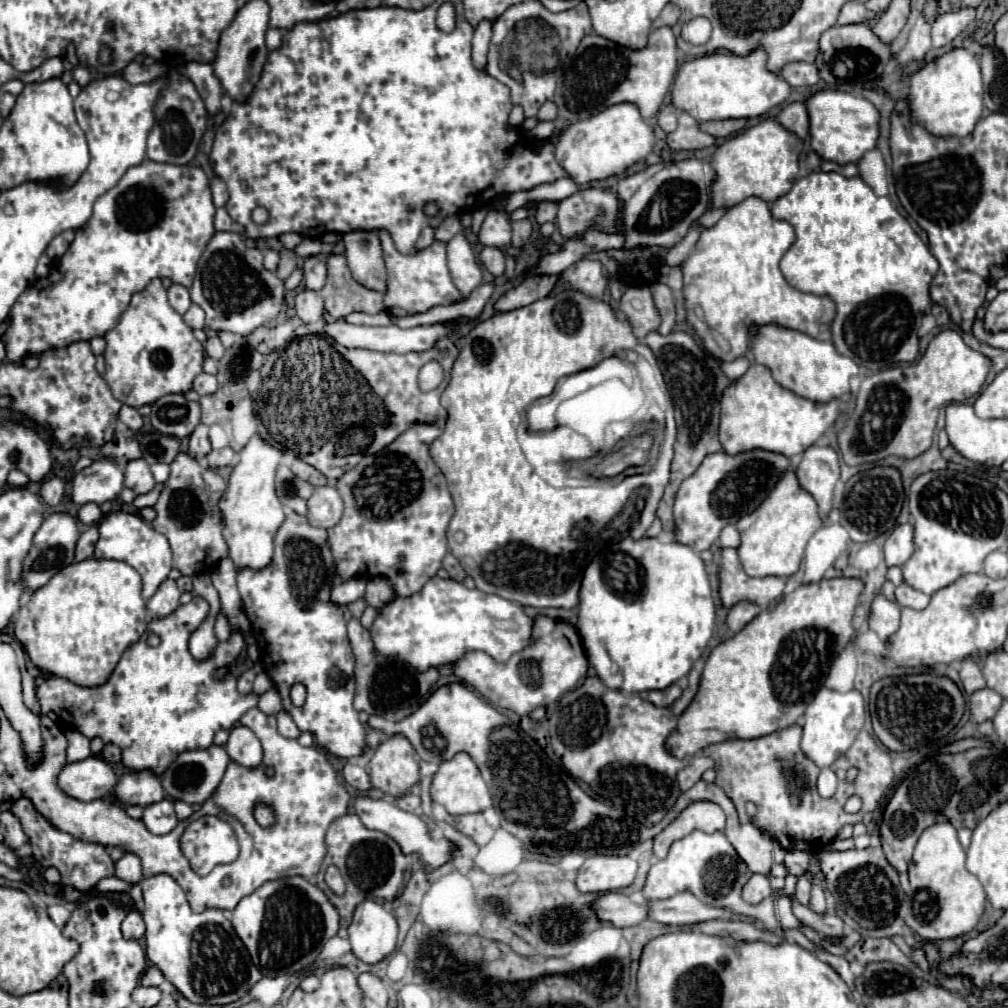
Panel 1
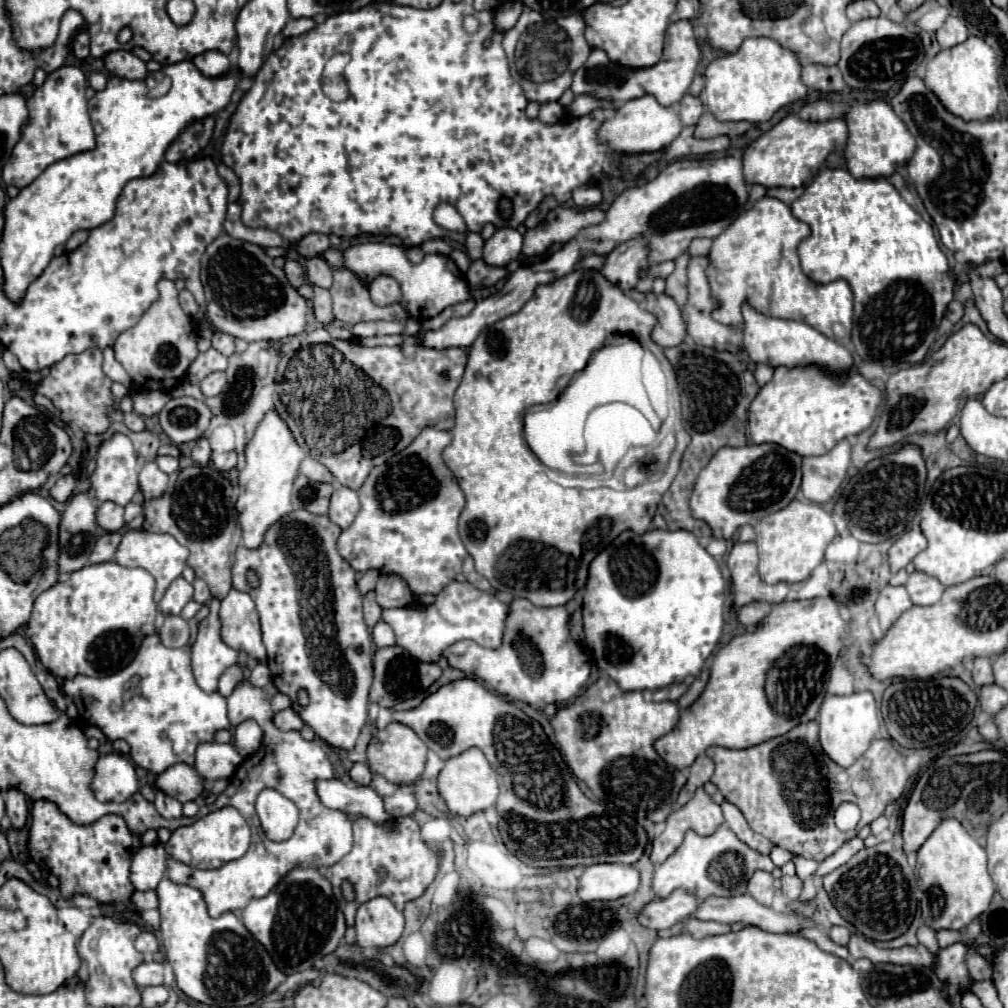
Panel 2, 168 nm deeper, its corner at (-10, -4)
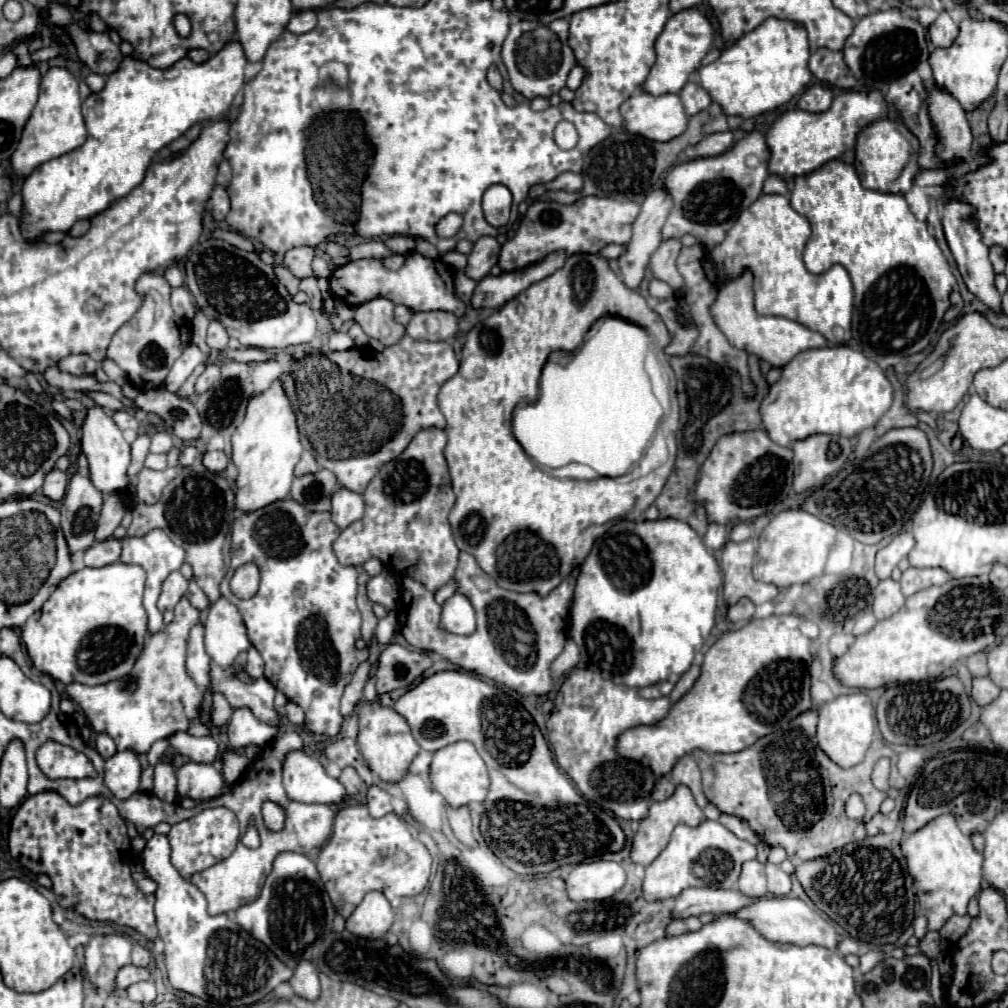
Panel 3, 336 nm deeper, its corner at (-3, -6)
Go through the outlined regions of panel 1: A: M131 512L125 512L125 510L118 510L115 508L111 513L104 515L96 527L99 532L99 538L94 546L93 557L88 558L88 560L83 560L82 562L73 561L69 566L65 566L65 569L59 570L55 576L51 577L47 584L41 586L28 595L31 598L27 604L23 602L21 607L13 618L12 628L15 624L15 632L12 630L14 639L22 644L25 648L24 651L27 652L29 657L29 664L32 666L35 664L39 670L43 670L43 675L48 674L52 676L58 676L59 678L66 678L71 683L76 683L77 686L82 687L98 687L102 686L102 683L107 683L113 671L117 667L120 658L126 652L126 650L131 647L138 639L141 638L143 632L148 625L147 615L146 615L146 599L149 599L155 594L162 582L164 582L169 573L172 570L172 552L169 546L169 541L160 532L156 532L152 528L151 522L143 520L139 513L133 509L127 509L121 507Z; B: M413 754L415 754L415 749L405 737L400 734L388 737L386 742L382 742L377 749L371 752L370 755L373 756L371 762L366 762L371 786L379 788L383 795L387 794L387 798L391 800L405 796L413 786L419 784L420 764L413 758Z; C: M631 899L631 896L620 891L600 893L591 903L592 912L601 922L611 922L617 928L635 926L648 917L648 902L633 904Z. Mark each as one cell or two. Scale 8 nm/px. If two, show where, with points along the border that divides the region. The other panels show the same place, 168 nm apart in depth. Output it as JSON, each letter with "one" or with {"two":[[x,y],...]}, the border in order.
{"A":{"two":[[93,557],[117,559],[128,563],[141,578],[140,594],[145,599]]},"B":"one","C":"one"}

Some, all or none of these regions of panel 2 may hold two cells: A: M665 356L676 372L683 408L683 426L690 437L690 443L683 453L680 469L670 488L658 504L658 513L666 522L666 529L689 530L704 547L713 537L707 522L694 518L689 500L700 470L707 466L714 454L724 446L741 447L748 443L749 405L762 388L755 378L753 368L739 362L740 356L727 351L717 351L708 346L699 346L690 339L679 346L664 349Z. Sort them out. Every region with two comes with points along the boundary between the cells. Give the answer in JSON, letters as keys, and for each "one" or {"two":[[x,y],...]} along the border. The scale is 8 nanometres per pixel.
{"A":"one"}

